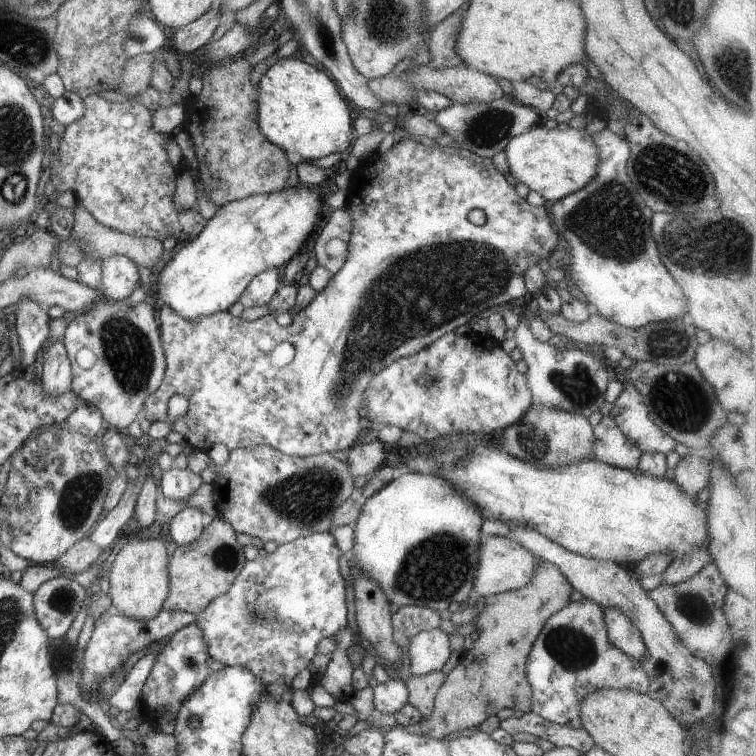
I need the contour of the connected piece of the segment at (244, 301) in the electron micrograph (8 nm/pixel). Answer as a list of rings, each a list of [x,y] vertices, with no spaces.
[[[277,267],[269,268],[255,274],[241,292],[238,302],[244,308],[265,305],[281,286],[278,269]]]

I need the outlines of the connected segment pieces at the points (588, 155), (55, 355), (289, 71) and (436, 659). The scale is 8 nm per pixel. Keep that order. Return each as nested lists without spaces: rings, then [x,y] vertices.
[[[541,126],[530,127],[525,133],[515,136],[504,149],[509,173],[517,181],[529,188],[529,191],[536,192],[543,197],[545,204],[549,205],[554,201],[580,190],[594,176],[597,165],[596,149],[591,143],[590,136],[584,130],[574,130],[566,127],[563,130],[546,130]]]
[[[59,340],[47,344],[41,354],[43,370],[40,382],[49,395],[57,395],[70,390],[70,363],[68,362],[64,345]]]
[[[287,57],[273,62],[265,74],[261,76],[257,87],[256,122],[258,123],[261,135],[273,145],[276,145],[283,152],[297,153],[302,161],[312,161],[332,153],[343,153],[351,143],[353,130],[351,127],[351,112],[343,98],[337,92],[337,86],[318,68],[308,66],[301,59]]]
[[[438,627],[419,632],[409,641],[409,672],[411,675],[425,675],[440,671],[450,654],[447,634]]]

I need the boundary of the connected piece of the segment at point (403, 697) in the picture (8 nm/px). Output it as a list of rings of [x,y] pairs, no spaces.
[[[400,679],[373,683],[372,704],[377,715],[395,713],[407,703],[407,696],[406,687]]]

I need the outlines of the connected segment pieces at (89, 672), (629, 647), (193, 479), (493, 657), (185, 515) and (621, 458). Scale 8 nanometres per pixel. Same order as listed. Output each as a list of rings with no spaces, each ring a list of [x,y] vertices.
[[[114,610],[103,614],[94,622],[91,638],[87,640],[87,646],[85,646],[85,652],[82,658],[82,675],[79,680],[82,690],[86,693],[90,692],[94,698],[100,700],[96,692],[96,681],[98,679],[109,675],[118,665],[125,662],[133,652],[139,650],[141,647],[148,645],[152,648],[158,643],[163,643],[167,638],[177,632],[177,630],[195,621],[195,615],[180,611],[161,610],[150,620],[131,619],[116,613]]]
[[[600,607],[600,610],[609,643],[638,662],[646,659],[640,633],[623,612],[616,607]]]
[[[173,466],[167,472],[162,472],[158,492],[166,498],[183,501],[195,492],[201,483],[202,479],[196,473]]]
[[[537,557],[534,560],[532,578],[523,587],[485,596],[474,626],[479,636],[473,640],[468,651],[460,654],[457,666],[444,675],[443,683],[439,686],[432,703],[431,715],[418,722],[423,735],[431,739],[443,739],[444,736],[453,732],[477,727],[484,719],[495,715],[502,709],[529,713],[532,693],[524,674],[529,650],[547,618],[562,610],[570,602],[571,590],[570,583],[561,575],[557,566]]]
[[[184,507],[167,521],[169,536],[175,545],[194,542],[211,518],[192,507]]]
[[[608,414],[593,426],[592,434],[592,460],[632,472],[637,469],[640,451],[619,431]]]

